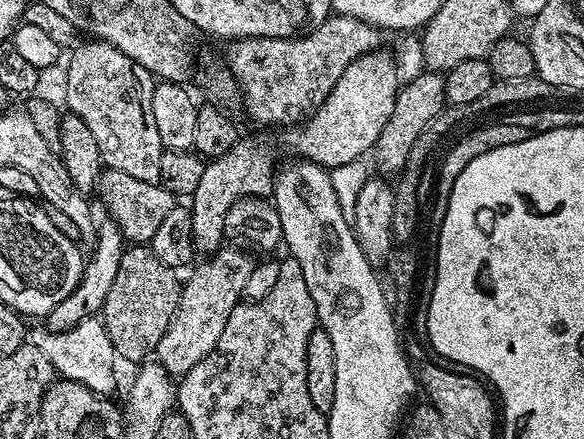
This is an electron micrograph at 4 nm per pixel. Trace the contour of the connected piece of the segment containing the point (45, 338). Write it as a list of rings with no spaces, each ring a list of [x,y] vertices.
[[[98,316],[86,317],[75,327],[69,327],[60,333],[53,333],[46,327],[40,327],[36,333],[34,330],[30,334],[29,341],[41,351],[45,351],[45,359],[49,359],[49,363],[62,380],[76,381],[89,387],[89,391],[100,395],[111,395],[114,391],[117,356],[113,343],[106,333],[106,327]]]

